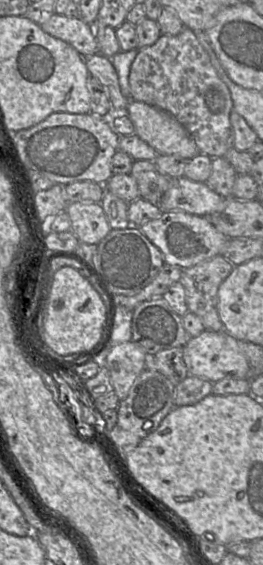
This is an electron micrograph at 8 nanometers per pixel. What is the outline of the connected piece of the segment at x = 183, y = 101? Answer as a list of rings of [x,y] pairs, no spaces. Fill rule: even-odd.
[[[184,27],[177,35],[162,34],[154,44],[137,49],[138,53],[129,74],[131,100],[144,102],[170,113],[188,131],[200,153],[211,158],[223,157],[233,148],[233,129],[230,123],[233,100],[230,90],[218,76],[209,54],[198,41],[194,31]]]

